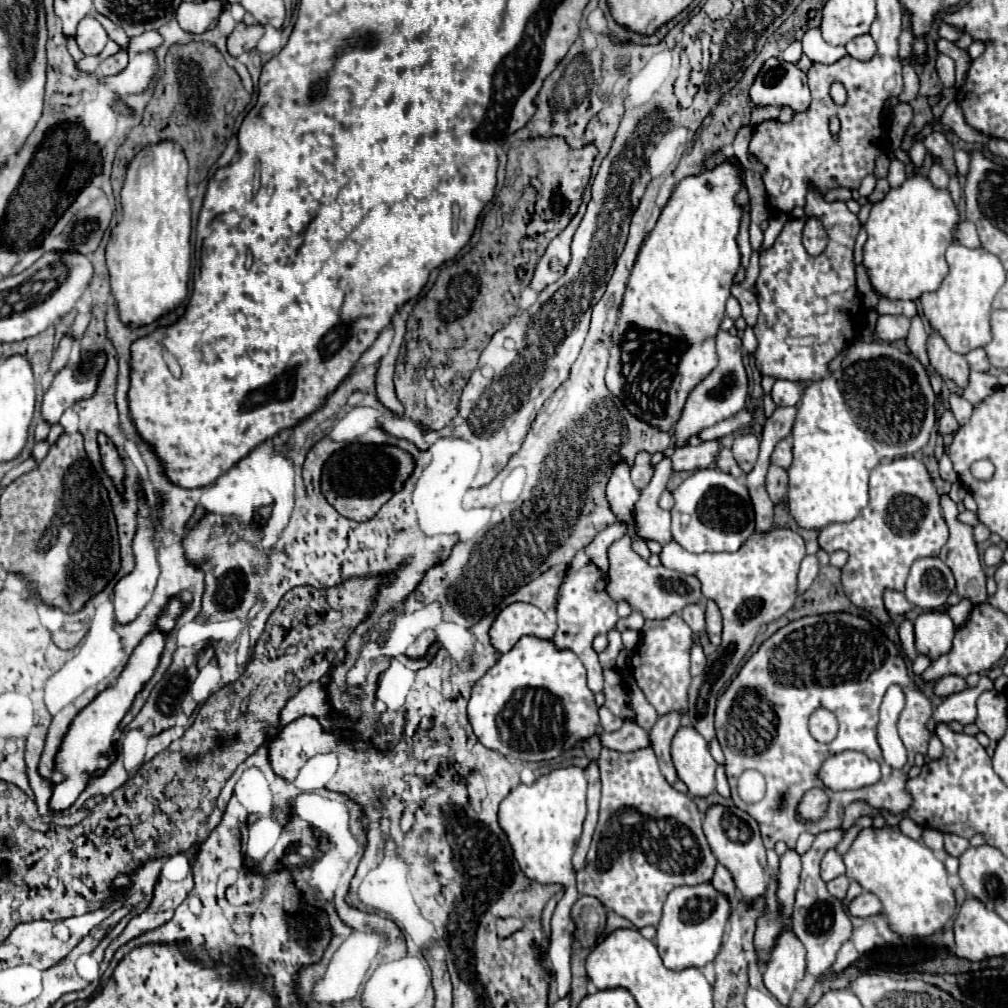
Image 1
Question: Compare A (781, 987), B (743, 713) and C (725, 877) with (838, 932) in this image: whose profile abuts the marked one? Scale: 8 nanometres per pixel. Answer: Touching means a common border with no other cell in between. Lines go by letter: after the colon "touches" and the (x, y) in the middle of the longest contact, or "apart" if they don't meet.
A: touches (803, 948)
B: touches (828, 830)
C: apart

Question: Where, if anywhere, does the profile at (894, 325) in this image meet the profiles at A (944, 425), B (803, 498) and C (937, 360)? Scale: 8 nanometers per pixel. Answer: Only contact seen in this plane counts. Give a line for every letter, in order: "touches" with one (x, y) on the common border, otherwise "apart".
A: apart
B: touches (883, 340)
C: apart

